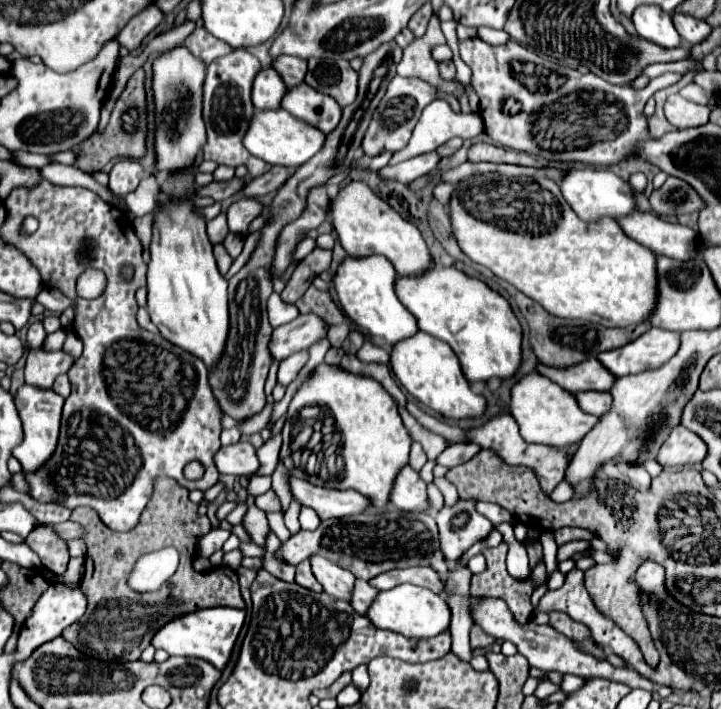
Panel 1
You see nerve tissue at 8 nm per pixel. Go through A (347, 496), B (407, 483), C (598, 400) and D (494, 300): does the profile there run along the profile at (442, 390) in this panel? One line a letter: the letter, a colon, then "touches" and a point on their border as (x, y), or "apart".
A: apart
B: apart
C: apart
D: touches (453, 352)

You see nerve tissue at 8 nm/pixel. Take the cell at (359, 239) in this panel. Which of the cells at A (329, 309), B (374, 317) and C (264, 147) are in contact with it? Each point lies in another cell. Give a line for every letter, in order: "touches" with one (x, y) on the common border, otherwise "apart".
A: apart
B: touches (380, 255)
C: apart

